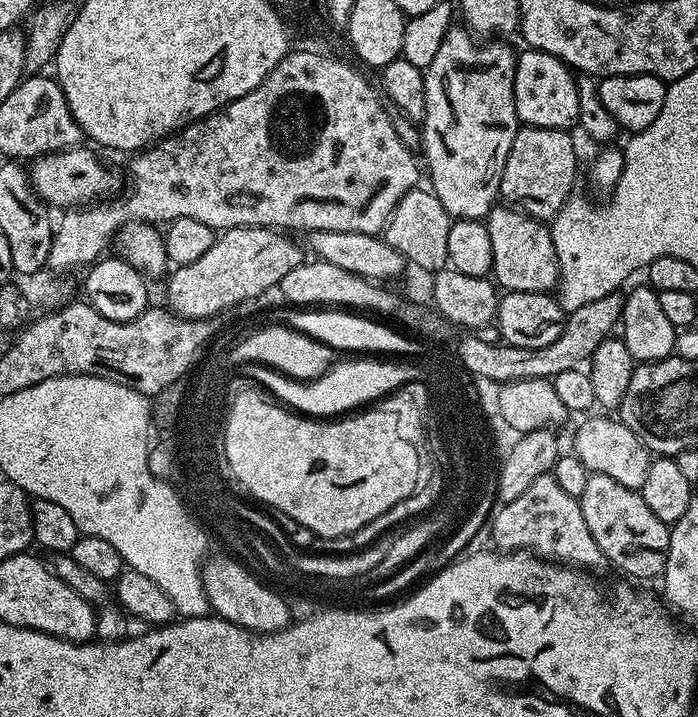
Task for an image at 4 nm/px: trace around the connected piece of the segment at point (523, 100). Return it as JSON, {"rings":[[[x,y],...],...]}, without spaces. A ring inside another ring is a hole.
{"rings":[[[536,48],[521,51],[514,70],[514,106],[521,125],[571,129],[578,118],[578,86],[573,69],[554,54]]]}

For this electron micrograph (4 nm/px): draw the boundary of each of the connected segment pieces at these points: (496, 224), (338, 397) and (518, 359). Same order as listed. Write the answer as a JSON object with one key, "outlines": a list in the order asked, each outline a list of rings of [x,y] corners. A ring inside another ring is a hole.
{"outlines":[[[[496,206],[488,213],[486,223],[490,230],[490,247],[494,250],[491,275],[501,289],[551,293],[557,287],[560,267],[552,229],[545,221],[536,220],[512,206]]],[[[371,358],[358,360],[354,364],[344,364],[344,368],[336,368],[336,372],[318,381],[298,382],[289,375],[263,370],[247,370],[246,376],[252,379],[249,381],[259,385],[269,397],[275,398],[281,405],[309,418],[336,418],[341,414],[351,413],[361,406],[371,405],[379,397],[376,395],[383,388],[390,387],[392,381],[400,382],[405,379],[401,371],[385,366],[377,367]],[[359,404],[364,405],[359,406]]],[[[617,290],[606,294],[606,298],[598,298],[595,302],[586,302],[586,306],[578,306],[578,310],[567,313],[562,334],[550,342],[550,346],[527,348],[526,346],[510,346],[503,342],[487,344],[487,339],[480,335],[476,340],[463,341],[463,351],[459,355],[465,371],[481,380],[496,380],[497,385],[510,380],[525,380],[526,378],[542,378],[551,380],[553,376],[563,374],[565,370],[579,368],[585,362],[591,361],[594,350],[617,331],[620,315],[624,312],[623,291]]]]}

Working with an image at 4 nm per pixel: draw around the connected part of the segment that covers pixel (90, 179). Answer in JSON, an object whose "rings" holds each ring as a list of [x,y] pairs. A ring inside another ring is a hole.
{"rings":[[[77,146],[64,152],[51,152],[45,156],[37,156],[30,164],[32,188],[45,204],[53,209],[71,210],[81,206],[91,205],[101,198],[111,197],[119,193],[122,180],[116,177],[112,168],[107,168],[94,153],[91,147]],[[112,192],[112,193],[111,193]],[[56,207],[56,208],[55,208]]]}

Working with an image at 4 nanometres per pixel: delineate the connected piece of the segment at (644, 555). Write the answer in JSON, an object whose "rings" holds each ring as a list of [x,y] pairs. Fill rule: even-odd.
{"rings":[[[592,474],[578,499],[582,518],[586,518],[590,535],[598,542],[598,550],[602,550],[609,565],[633,576],[628,577],[633,581],[652,580],[655,576],[657,579],[663,573],[670,528],[651,512],[637,489],[627,489],[614,478]]]}

